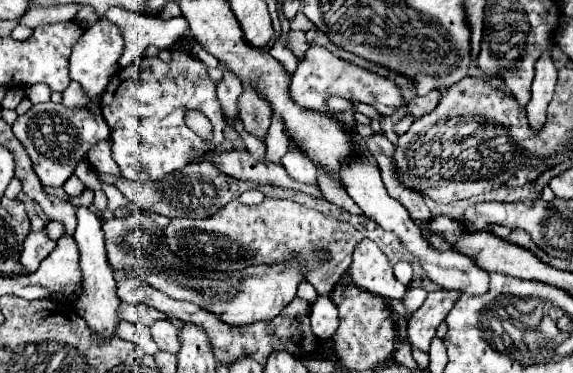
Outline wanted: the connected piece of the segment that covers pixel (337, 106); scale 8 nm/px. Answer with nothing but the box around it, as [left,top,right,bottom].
[328,97,354,113]

